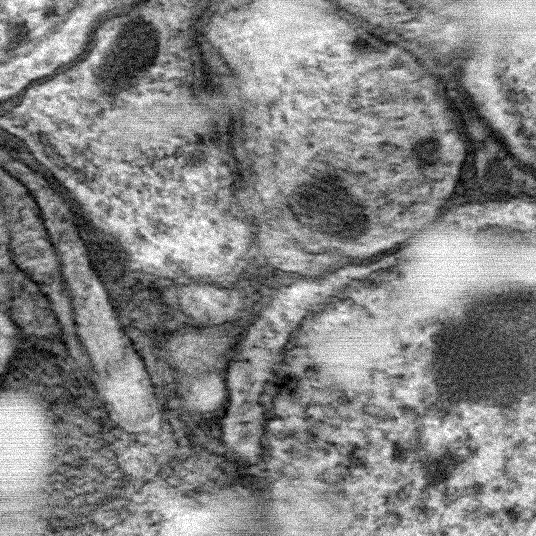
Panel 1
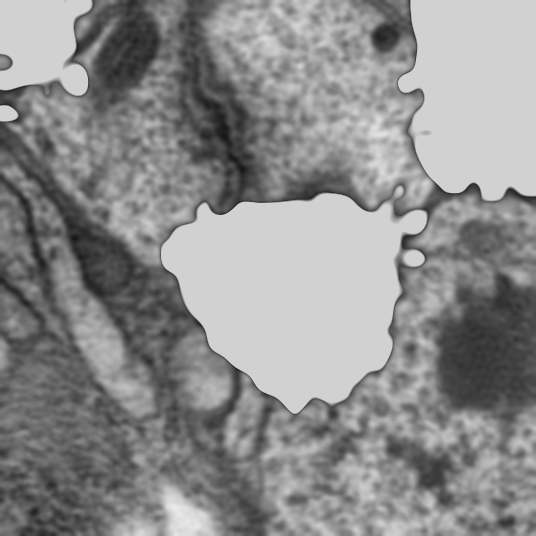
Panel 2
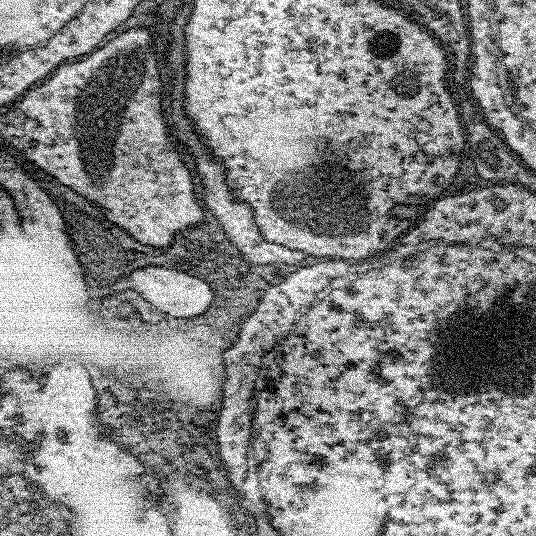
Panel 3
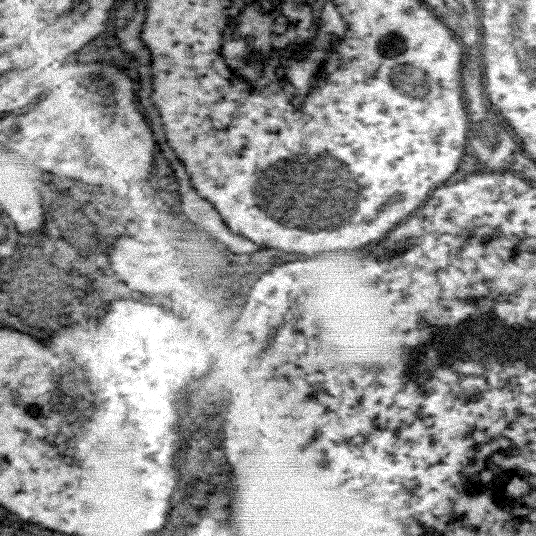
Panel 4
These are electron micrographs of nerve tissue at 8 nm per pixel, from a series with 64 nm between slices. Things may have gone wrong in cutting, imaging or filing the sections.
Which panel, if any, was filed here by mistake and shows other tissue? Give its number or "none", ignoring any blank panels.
none

